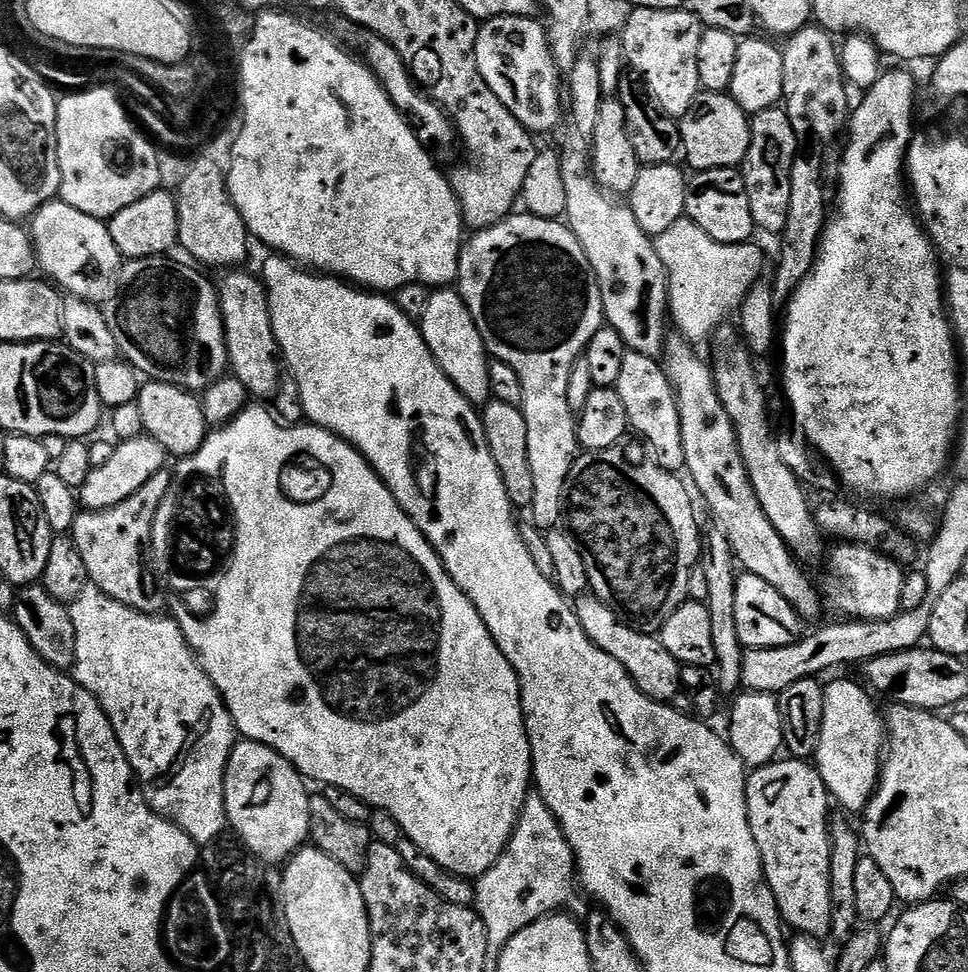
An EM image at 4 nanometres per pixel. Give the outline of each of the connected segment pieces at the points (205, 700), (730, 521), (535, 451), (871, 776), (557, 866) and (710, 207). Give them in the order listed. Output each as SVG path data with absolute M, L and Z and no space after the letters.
M95 586L82 590L82 594L70 605L70 611L72 621L74 622L74 638L76 639L74 679L102 706L106 718L110 722L110 726L114 730L114 734L130 762L145 802L159 816L165 816L165 818L177 824L197 846L211 844L213 840L221 839L225 835L226 825L228 824L228 815L224 809L224 775L226 774L226 766L228 765L232 749L238 743L238 733L236 723L233 722L232 715L228 713L228 708L225 706L224 699L220 696L219 690L216 689L214 682L207 676L203 668L200 667L200 661L197 660L196 653L188 645L188 639L184 637L183 628L180 627L175 619L167 620L164 614L149 614L134 610L130 606L110 598Z
M672 334L669 335L667 339L665 339L664 350L662 353L662 367L664 373L667 374L670 386L676 395L676 405L678 406L678 414L680 415L680 425L682 426L682 448L684 450L684 468L686 469L686 472L689 472L689 474L692 475L693 481L691 480L691 483L694 485L694 488L694 483L696 483L697 489L695 488L695 491L698 493L698 496L698 491L700 491L700 496L705 500L706 503L708 503L708 508L710 511L712 511L713 518L716 519L718 523L720 523L719 531L728 537L728 545L732 547L732 554L736 558L737 565L739 565L743 571L754 574L758 578L763 578L763 580L766 582L770 582L770 586L774 586L774 590L778 590L778 594L782 594L782 598L786 598L786 602L790 602L790 606L800 616L801 621L808 622L808 620L816 620L820 616L820 596L818 593L816 593L816 590L812 586L811 582L808 581L807 574L804 573L798 565L796 565L799 564L797 557L793 556L792 551L790 551L790 549L786 546L786 542L782 538L782 534L778 534L778 530L774 530L774 526L770 526L770 518L766 518L766 510L762 510L762 506L758 502L758 498L752 489L752 483L750 482L748 471L744 465L744 459L740 453L740 443L736 440L736 431L730 422L730 414L726 414L726 410L722 406L722 402L718 398L716 377L713 376L711 367L709 367L709 365L706 363L706 360L704 364L703 358L700 357L696 351L697 349L687 338L679 334Z
M513 214L492 228L477 231L460 249L458 291L470 310L492 360L501 360L518 374L522 382L522 411L526 418L526 450L530 454L530 474L534 474L534 502L531 523L552 530L566 512L568 475L578 455L577 417L568 401L570 374L576 361L588 349L590 338L605 327L602 290L598 278L582 250L582 242L560 220L527 214Z
M832 680L824 684L822 730L814 757L814 767L829 797L835 803L837 800L846 811L856 814L863 813L876 792L886 751L885 717L876 709L873 697L861 688L852 680Z
M538 794L526 798L524 808L512 831L510 842L503 854L475 881L475 910L486 926L488 955L499 956L510 938L518 930L526 930L543 916L559 913L578 892L578 873L576 856L566 842L560 823L554 818L550 806Z
M715 168L705 172L696 172L688 180L688 193L684 211L687 219L692 220L716 244L746 244L753 239L752 232L757 231L754 214L750 214L750 198L746 194L746 182L735 168Z

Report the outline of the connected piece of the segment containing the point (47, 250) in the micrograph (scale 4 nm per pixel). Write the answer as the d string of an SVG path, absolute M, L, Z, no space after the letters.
M57 198L44 204L31 217L30 235L39 271L44 271L43 275L61 293L97 306L108 303L120 279L122 257L105 221L82 214L82 210L74 210L74 206Z

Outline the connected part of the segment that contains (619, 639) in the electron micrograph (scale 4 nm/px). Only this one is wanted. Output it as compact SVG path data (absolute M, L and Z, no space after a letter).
M591 594L579 597L575 601L574 611L590 642L594 642L594 646L598 646L606 654L610 654L610 658L617 660L628 671L628 677L633 680L637 688L641 688L649 698L671 702L681 692L682 666L672 657L670 650L662 646L660 639L642 634L638 630L630 630L630 626L623 624L614 614L614 610L610 610L610 606L606 606L597 596Z

